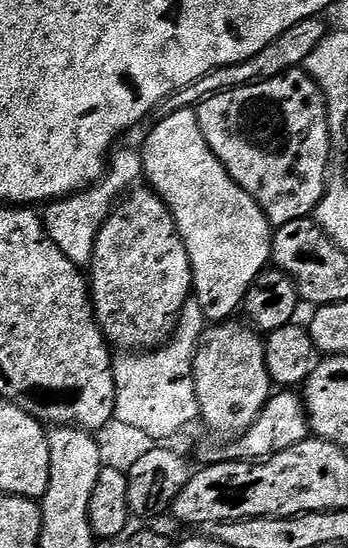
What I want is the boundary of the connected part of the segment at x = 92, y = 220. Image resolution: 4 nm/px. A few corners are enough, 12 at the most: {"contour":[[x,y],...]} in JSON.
{"contour":[[118,148],[100,181],[56,202],[55,240],[92,262],[113,206],[145,176],[140,152]]}

